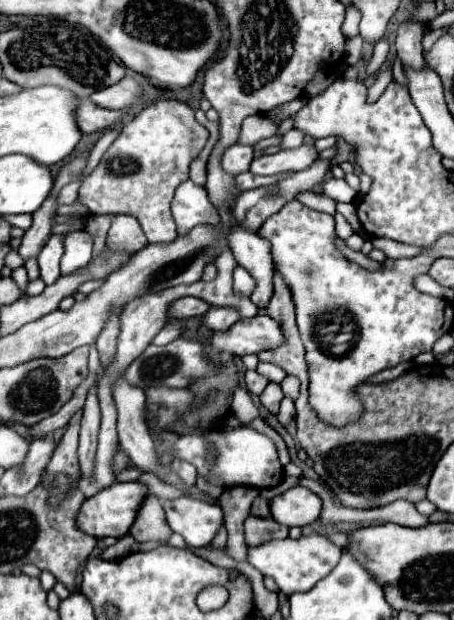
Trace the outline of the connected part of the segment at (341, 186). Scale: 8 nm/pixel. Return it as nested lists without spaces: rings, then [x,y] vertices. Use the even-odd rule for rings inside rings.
[[[328,178],[322,184],[322,192],[336,202],[354,202],[354,198],[356,198],[356,190],[352,190],[346,184],[346,180],[336,180],[336,178]]]

